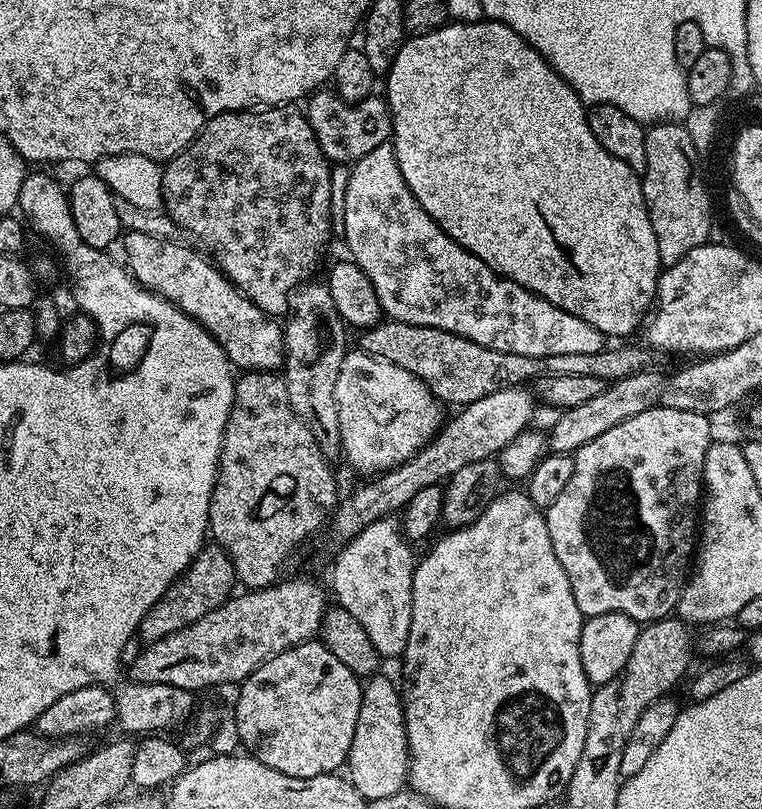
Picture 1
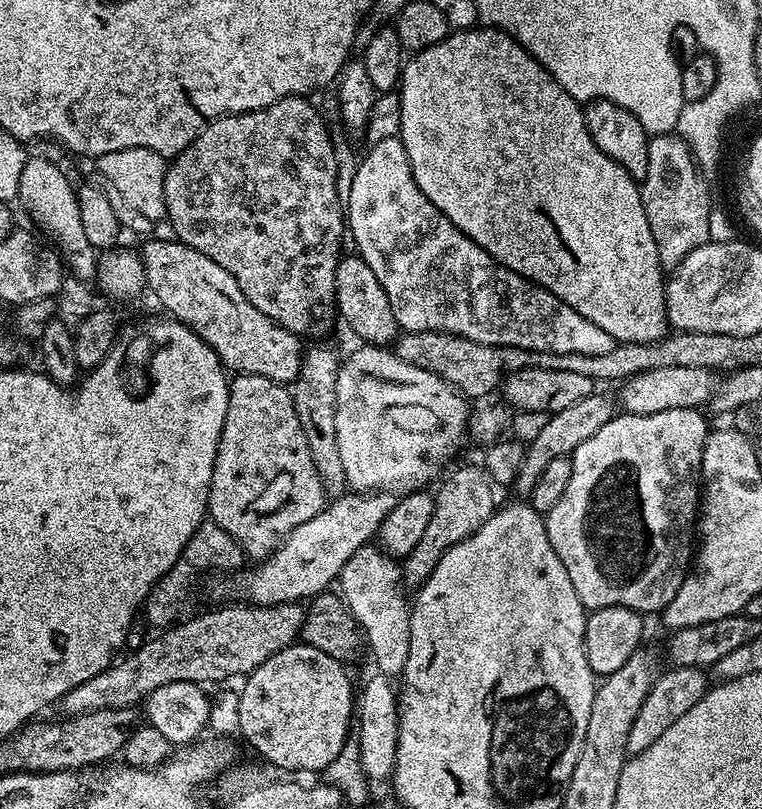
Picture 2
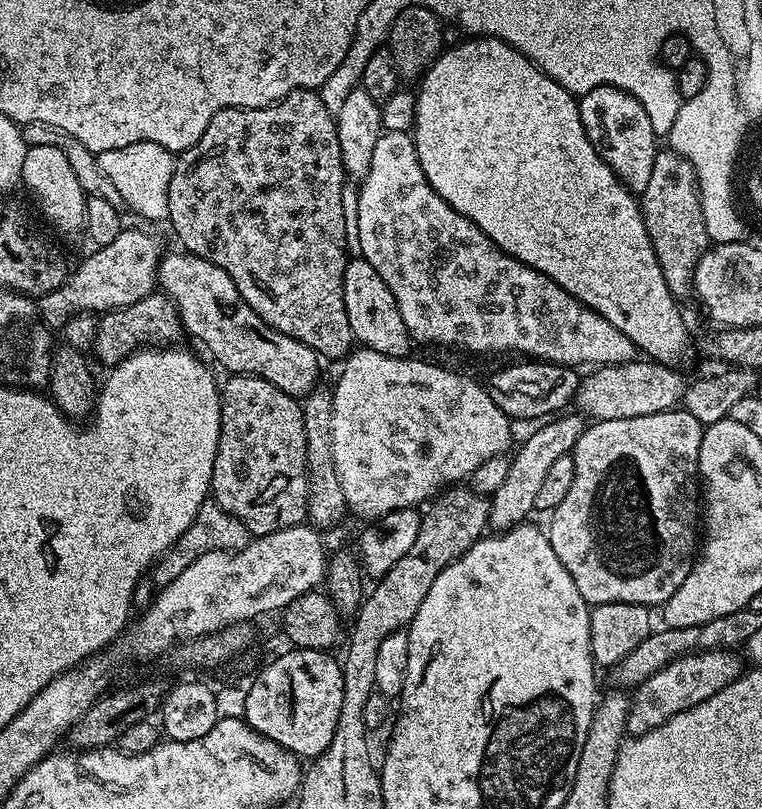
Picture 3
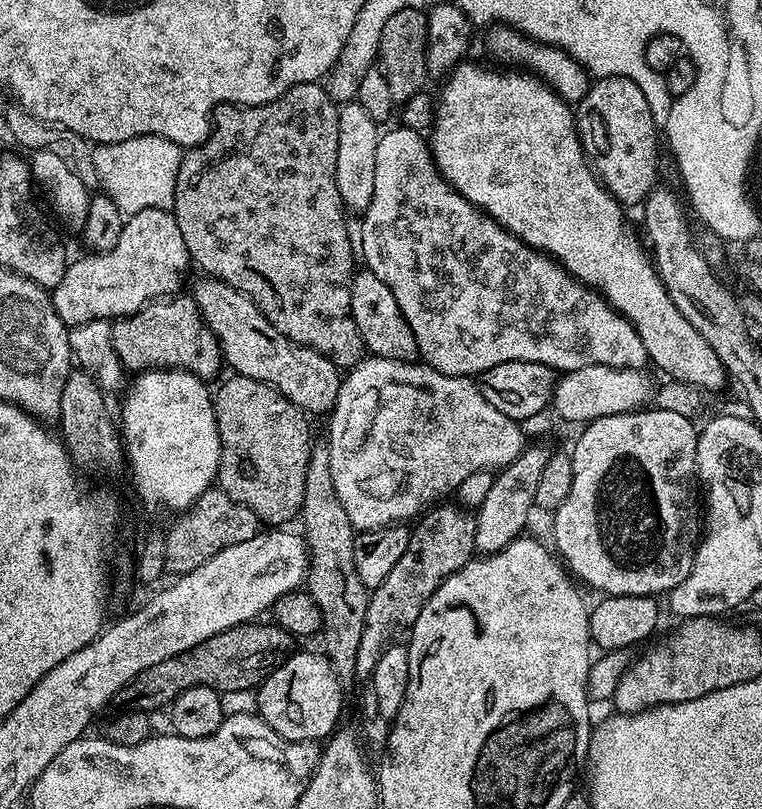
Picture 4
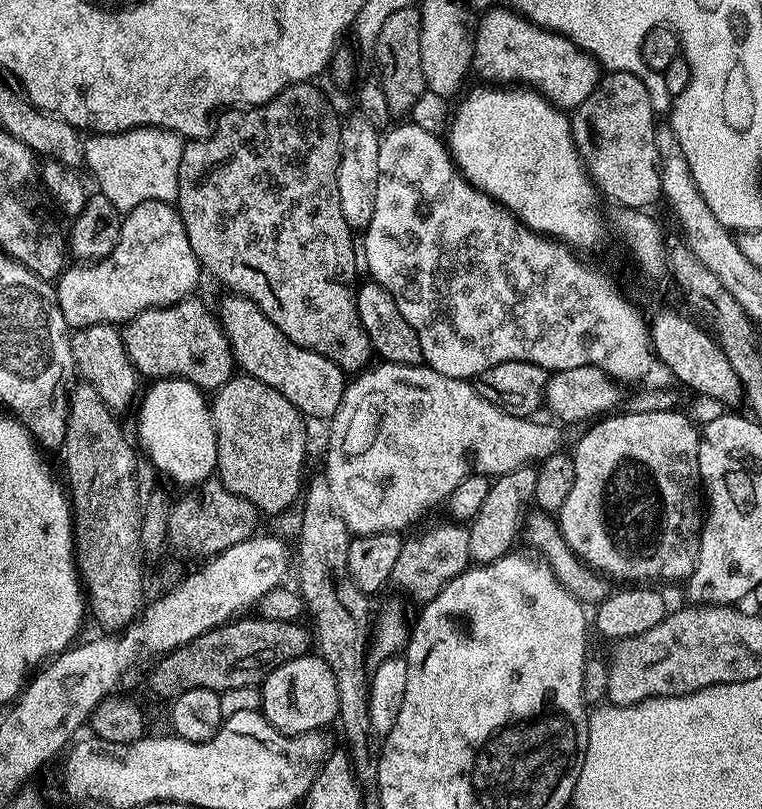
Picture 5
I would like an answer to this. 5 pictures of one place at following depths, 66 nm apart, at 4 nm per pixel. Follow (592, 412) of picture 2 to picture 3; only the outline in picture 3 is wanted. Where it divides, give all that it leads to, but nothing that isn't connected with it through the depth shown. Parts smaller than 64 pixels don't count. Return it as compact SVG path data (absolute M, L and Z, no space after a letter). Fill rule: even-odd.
M560 414L547 422L541 423L524 440L524 445L513 451L510 456L510 470L506 470L506 482L490 497L489 525L496 530L507 530L523 524L533 515L538 493L550 465L558 458L569 455L575 449L578 438L583 434L586 420L583 415L568 416ZM549 423L549 424L548 424ZM544 424L544 425L543 425ZM496 527L496 528L495 528Z

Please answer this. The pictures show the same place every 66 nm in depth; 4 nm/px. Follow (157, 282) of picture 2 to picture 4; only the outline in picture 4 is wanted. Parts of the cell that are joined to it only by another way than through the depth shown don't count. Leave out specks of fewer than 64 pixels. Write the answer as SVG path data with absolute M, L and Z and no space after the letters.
M200 278L196 284L196 289L190 292L196 302L196 309L200 312L200 317L208 323L208 329L216 335L217 342L220 343L220 351L223 359L232 367L231 371L237 376L254 378L261 380L277 388L281 394L294 406L298 406L301 412L313 414L312 412L331 413L338 398L338 390L342 379L341 369L332 364L322 354L318 354L312 348L304 348L301 344L294 343L286 334L282 334L278 329L265 318L254 306L254 302L249 296L243 296L237 288L231 288L225 280L219 278Z

